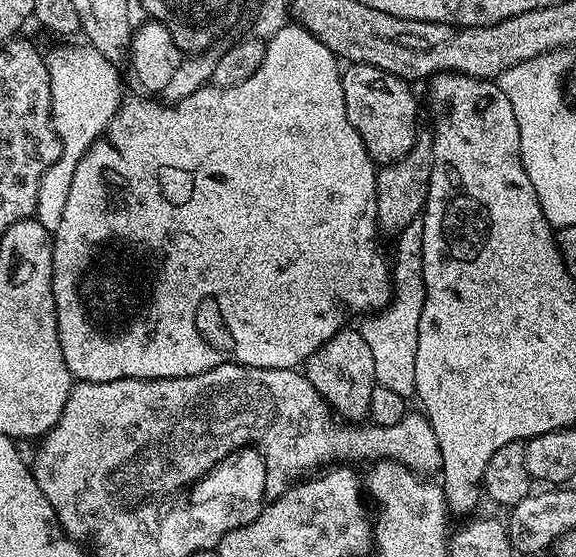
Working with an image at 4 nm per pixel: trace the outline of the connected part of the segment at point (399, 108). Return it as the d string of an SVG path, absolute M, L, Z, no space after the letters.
M350 63L341 74L348 123L356 127L356 135L360 135L375 166L391 165L404 159L412 151L420 128L418 105L410 94L411 86L375 65Z

